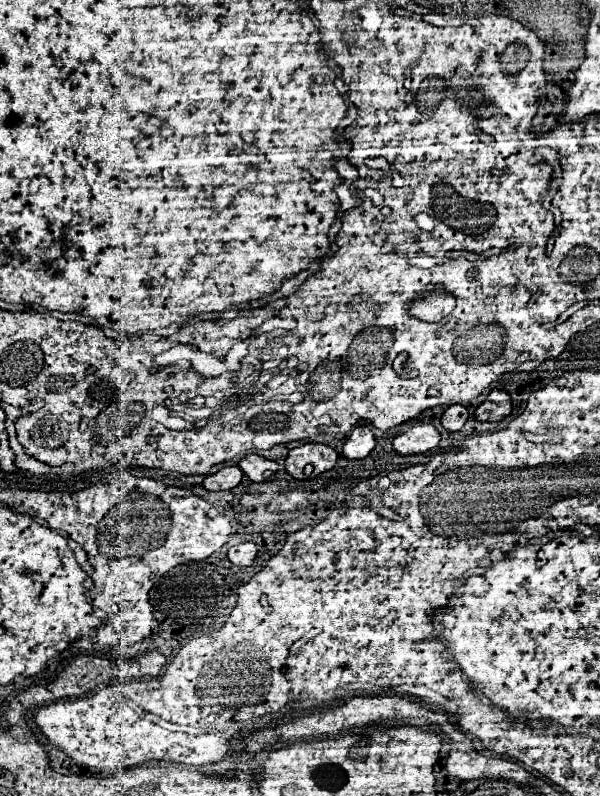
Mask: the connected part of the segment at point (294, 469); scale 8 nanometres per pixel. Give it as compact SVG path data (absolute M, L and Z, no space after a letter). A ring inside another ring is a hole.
M301 444L293 450L289 450L289 456L285 458L285 470L297 478L305 480L303 474L305 466L313 466L313 474L319 474L319 470L331 470L337 462L337 452L327 444Z

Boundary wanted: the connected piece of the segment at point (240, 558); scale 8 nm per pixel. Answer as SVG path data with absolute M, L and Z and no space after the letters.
M243 542L227 550L227 558L235 566L251 566L255 556L257 556L257 546L253 542Z

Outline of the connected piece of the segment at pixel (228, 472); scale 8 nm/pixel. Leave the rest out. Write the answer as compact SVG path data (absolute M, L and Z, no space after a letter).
M225 466L219 472L207 476L203 480L205 490L233 490L241 482L243 474L237 466Z

